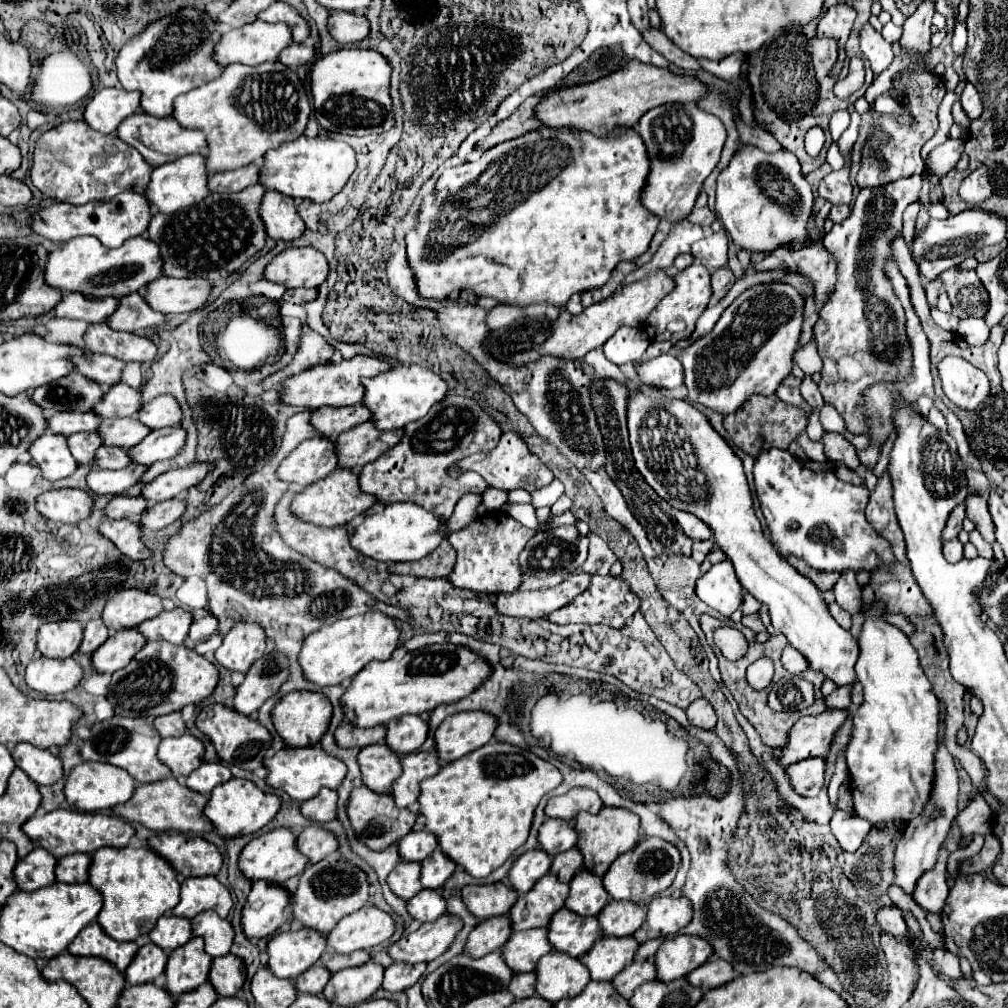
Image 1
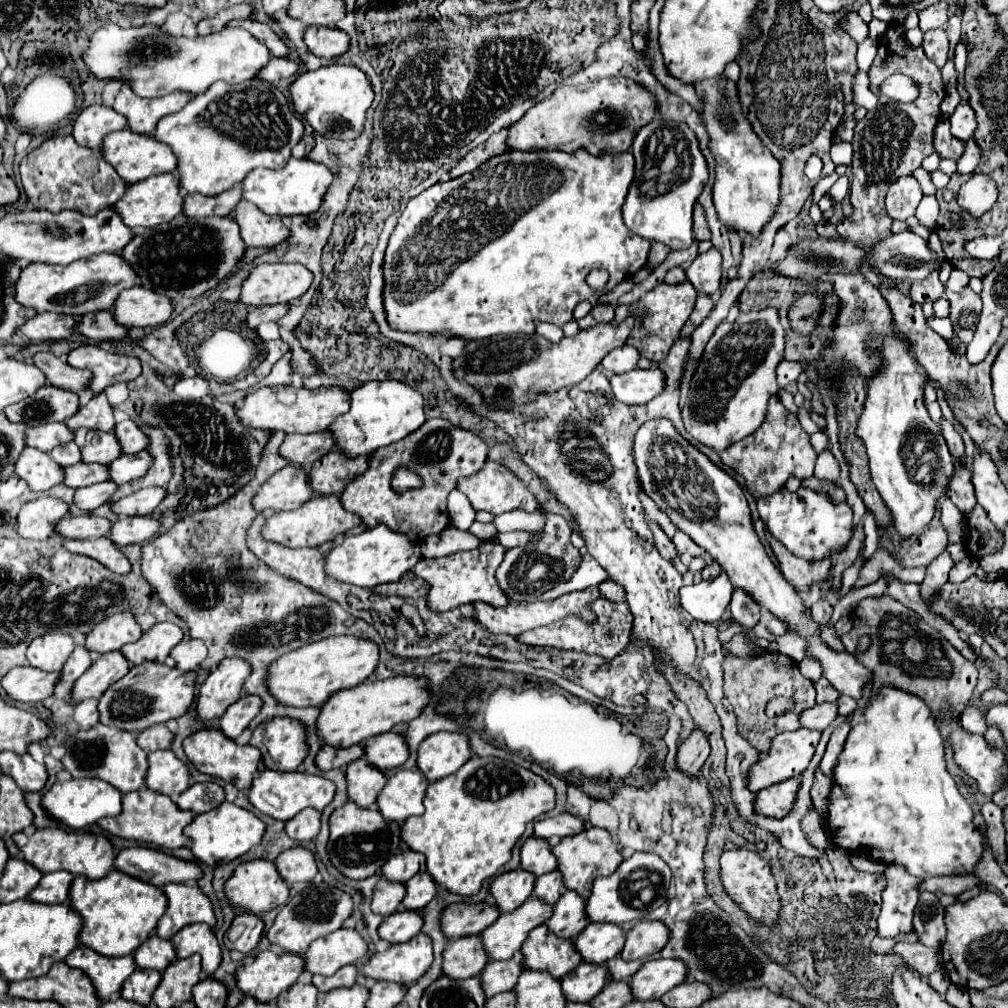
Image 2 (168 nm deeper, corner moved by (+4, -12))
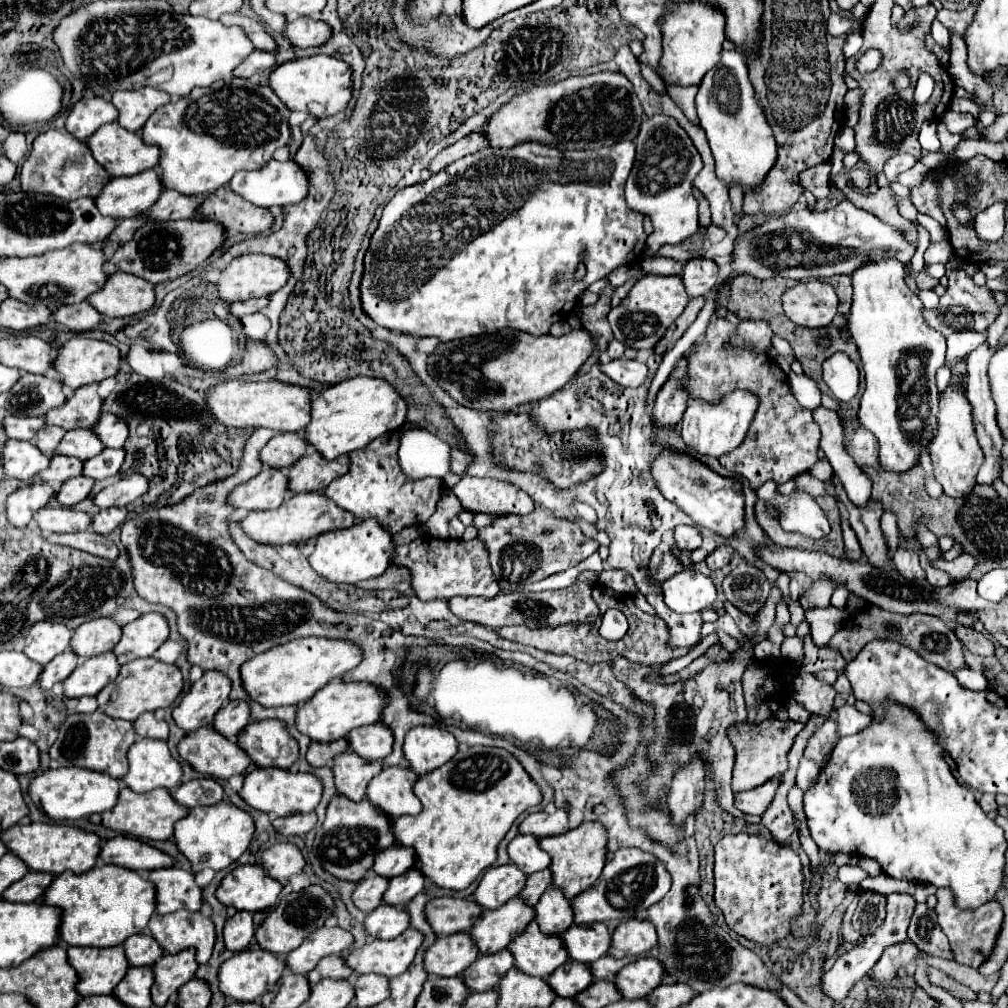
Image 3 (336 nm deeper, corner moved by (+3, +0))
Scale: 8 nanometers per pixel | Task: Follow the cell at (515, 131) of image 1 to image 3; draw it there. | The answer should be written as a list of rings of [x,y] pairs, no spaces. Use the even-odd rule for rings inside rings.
[[[474,131],[474,133],[466,135],[464,139],[460,139],[458,143],[454,143],[452,147],[444,149],[442,153],[438,153],[434,157],[434,161],[428,165],[428,169],[430,169],[430,173],[438,173],[440,169],[448,167],[450,163],[454,163],[454,161],[458,161],[458,159],[462,159],[462,157],[466,157],[470,153],[482,151],[486,147],[488,147],[488,143],[482,139],[482,131]]]

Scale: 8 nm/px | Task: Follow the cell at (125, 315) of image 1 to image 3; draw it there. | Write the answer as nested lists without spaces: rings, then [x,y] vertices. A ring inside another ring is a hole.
[[[84,301],[74,307],[60,307],[58,311],[54,311],[52,319],[56,323],[62,323],[70,331],[90,331],[96,329],[104,317],[98,315],[98,311],[94,311],[94,307]]]

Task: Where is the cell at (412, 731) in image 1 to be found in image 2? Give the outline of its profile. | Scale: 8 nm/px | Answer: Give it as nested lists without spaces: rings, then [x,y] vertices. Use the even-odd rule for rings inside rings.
[[[387,731],[365,741],[365,757],[381,771],[395,769],[407,761],[409,747],[405,747],[405,739],[399,733]]]

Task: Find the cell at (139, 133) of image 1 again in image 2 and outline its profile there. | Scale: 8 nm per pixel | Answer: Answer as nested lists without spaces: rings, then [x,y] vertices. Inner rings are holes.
[[[129,129],[111,133],[109,137],[105,137],[103,145],[101,145],[101,153],[103,153],[103,159],[121,175],[121,179],[125,179],[127,185],[143,181],[149,175],[157,175],[157,173],[145,173],[145,171],[169,173],[169,171],[177,169],[177,163],[173,159],[173,151],[169,151],[169,147],[165,147],[163,143],[157,143],[153,137],[131,133]]]

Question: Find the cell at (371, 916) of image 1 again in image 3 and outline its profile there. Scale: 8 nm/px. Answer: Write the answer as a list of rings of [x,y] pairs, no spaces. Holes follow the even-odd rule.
[[[322,927],[314,933],[310,933],[304,943],[290,951],[286,957],[286,965],[294,971],[294,973],[302,973],[306,975],[308,971],[312,971],[318,961],[326,955],[340,955],[342,951],[346,951],[348,947],[352,947],[354,937],[350,931],[342,929],[342,927]]]

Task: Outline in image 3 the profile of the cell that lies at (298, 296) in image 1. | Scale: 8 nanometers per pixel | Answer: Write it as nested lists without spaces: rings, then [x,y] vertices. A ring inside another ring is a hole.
[[[262,297],[262,299],[250,299],[250,301],[238,301],[238,303],[234,303],[232,307],[230,307],[230,311],[232,311],[232,315],[234,317],[244,317],[244,315],[248,315],[248,313],[256,313],[256,311],[262,311],[264,307],[266,307],[266,303],[268,303],[268,297]]]

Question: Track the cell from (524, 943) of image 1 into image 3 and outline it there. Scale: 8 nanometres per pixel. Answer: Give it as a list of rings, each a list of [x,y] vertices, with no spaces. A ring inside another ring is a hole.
[[[498,951],[494,955],[480,955],[464,973],[462,979],[472,991],[490,991],[498,987],[498,979],[514,965],[510,951]]]

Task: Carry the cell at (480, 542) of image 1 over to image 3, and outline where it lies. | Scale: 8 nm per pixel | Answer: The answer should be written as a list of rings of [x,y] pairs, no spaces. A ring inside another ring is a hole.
[[[420,535],[408,545],[398,545],[392,563],[404,565],[412,571],[412,589],[420,601],[432,599],[452,599],[456,595],[476,595],[476,597],[496,597],[500,585],[490,571],[490,557],[486,545],[480,539],[434,539],[432,535]]]

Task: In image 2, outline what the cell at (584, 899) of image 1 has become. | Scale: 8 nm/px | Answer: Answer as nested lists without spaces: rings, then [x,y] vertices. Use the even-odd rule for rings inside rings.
[[[565,891],[561,899],[553,905],[553,913],[545,921],[545,925],[553,935],[561,939],[575,939],[581,927],[587,925],[585,901],[577,893]]]

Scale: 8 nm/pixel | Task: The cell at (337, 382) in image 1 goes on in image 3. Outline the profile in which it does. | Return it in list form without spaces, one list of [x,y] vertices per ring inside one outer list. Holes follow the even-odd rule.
[[[232,379],[216,385],[206,393],[206,405],[216,419],[230,427],[266,427],[274,431],[302,431],[310,423],[312,391],[300,385],[288,385],[282,381],[242,381]]]

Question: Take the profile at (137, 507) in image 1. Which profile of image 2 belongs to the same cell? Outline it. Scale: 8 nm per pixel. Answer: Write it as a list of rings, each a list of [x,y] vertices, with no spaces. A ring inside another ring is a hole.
[[[79,515],[79,517],[65,517],[57,523],[55,533],[63,539],[97,539],[109,535],[111,521],[93,517],[93,515]]]

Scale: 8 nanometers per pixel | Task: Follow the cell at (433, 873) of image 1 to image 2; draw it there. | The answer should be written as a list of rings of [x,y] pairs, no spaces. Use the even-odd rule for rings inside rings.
[[[417,873],[413,879],[405,883],[405,897],[401,901],[403,909],[419,911],[425,907],[437,893],[437,885],[429,879],[429,873]]]

